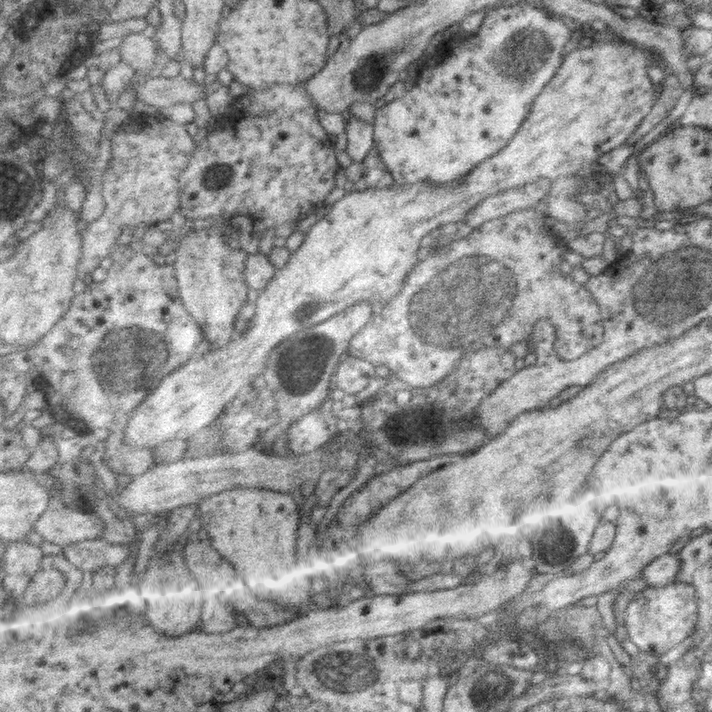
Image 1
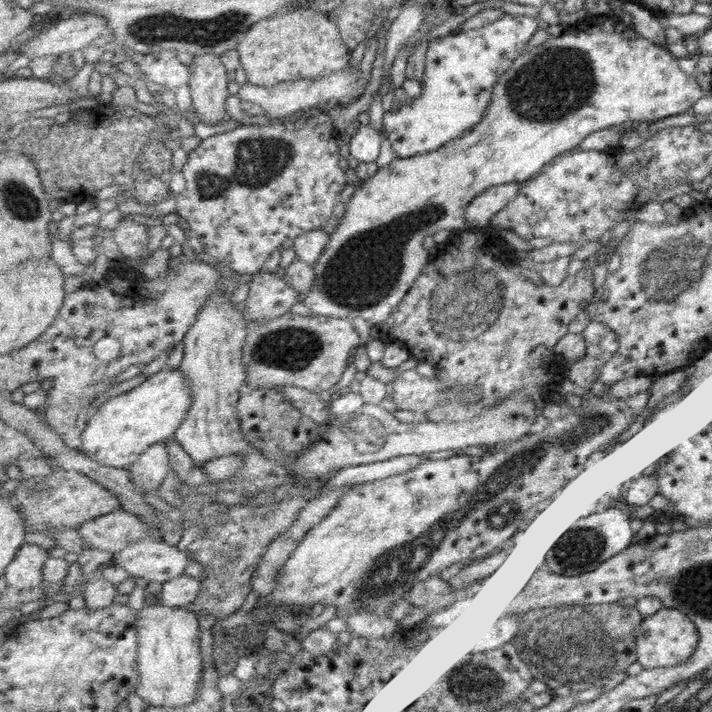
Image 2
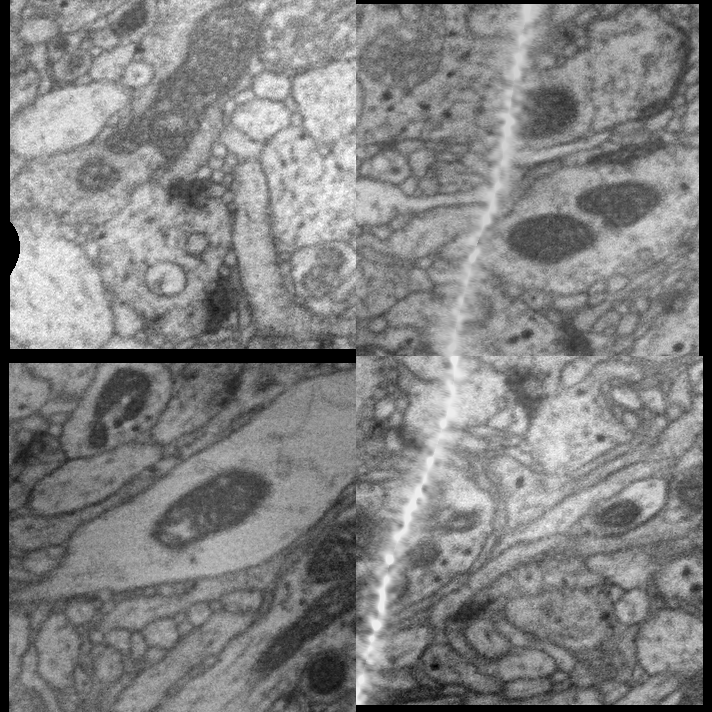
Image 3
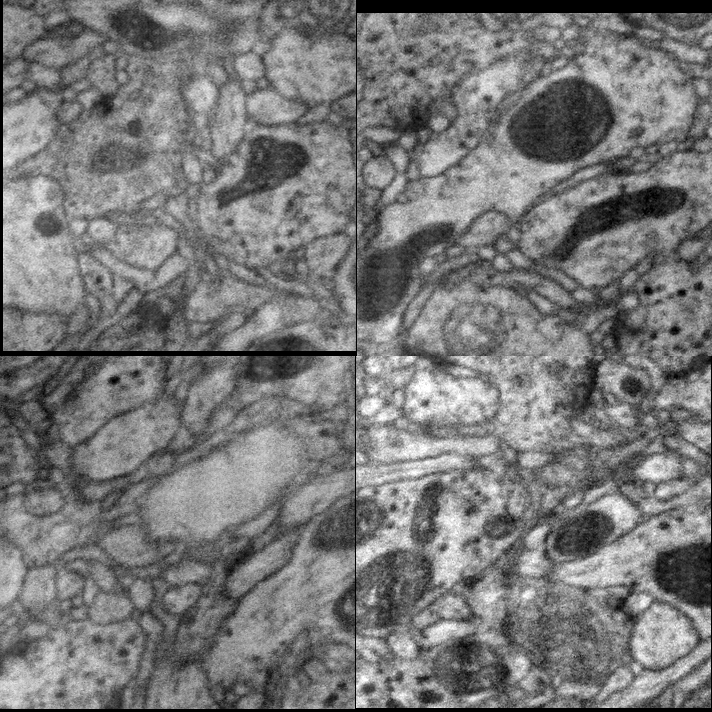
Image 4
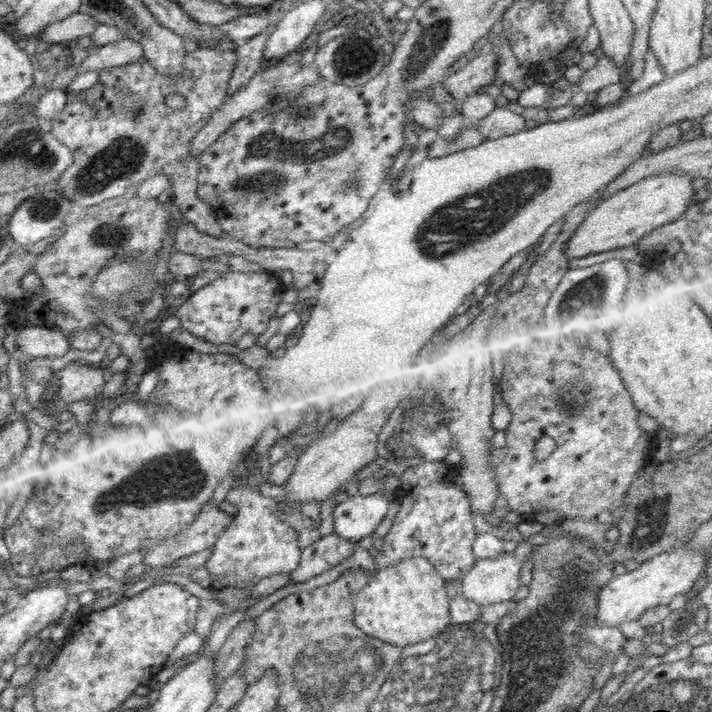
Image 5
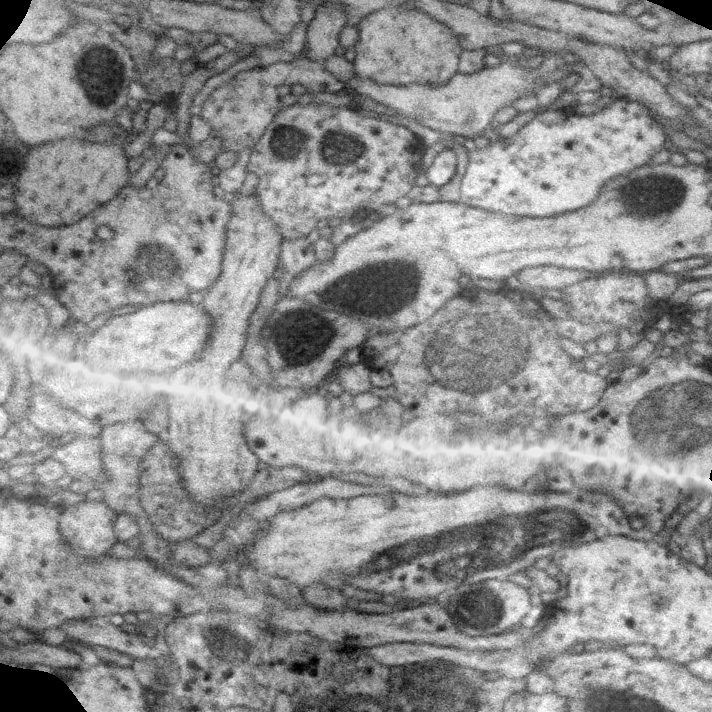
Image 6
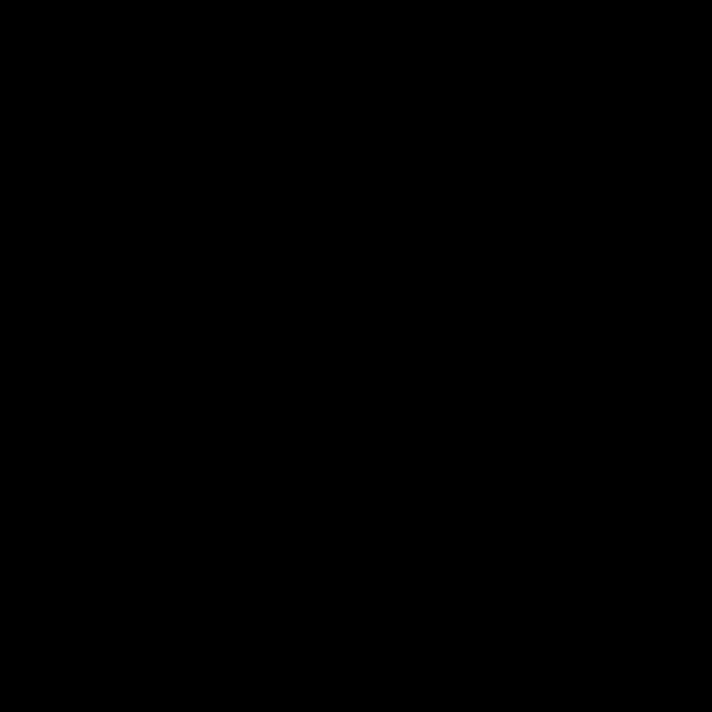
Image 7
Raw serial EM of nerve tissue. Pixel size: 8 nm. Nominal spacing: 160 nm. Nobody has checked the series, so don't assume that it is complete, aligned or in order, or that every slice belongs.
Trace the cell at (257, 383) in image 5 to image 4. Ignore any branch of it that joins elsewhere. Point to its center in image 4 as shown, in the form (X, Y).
(490, 336)

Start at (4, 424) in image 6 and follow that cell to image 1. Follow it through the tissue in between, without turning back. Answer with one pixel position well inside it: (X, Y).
(21, 558)

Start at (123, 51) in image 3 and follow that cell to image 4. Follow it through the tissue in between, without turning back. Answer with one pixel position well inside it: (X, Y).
(102, 75)

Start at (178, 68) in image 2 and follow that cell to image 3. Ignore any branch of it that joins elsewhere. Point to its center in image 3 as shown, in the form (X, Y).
(239, 143)

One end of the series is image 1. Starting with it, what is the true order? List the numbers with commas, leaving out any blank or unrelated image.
1, 6, 2, 4, 3, 5

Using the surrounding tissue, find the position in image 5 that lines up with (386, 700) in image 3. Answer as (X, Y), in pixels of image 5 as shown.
(277, 2)

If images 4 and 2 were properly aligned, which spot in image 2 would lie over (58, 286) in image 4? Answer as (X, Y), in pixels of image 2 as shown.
(43, 276)

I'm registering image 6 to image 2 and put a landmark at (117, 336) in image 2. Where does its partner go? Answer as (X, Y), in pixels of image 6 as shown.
(142, 259)

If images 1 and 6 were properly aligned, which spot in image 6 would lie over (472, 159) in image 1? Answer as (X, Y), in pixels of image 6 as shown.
(539, 220)

